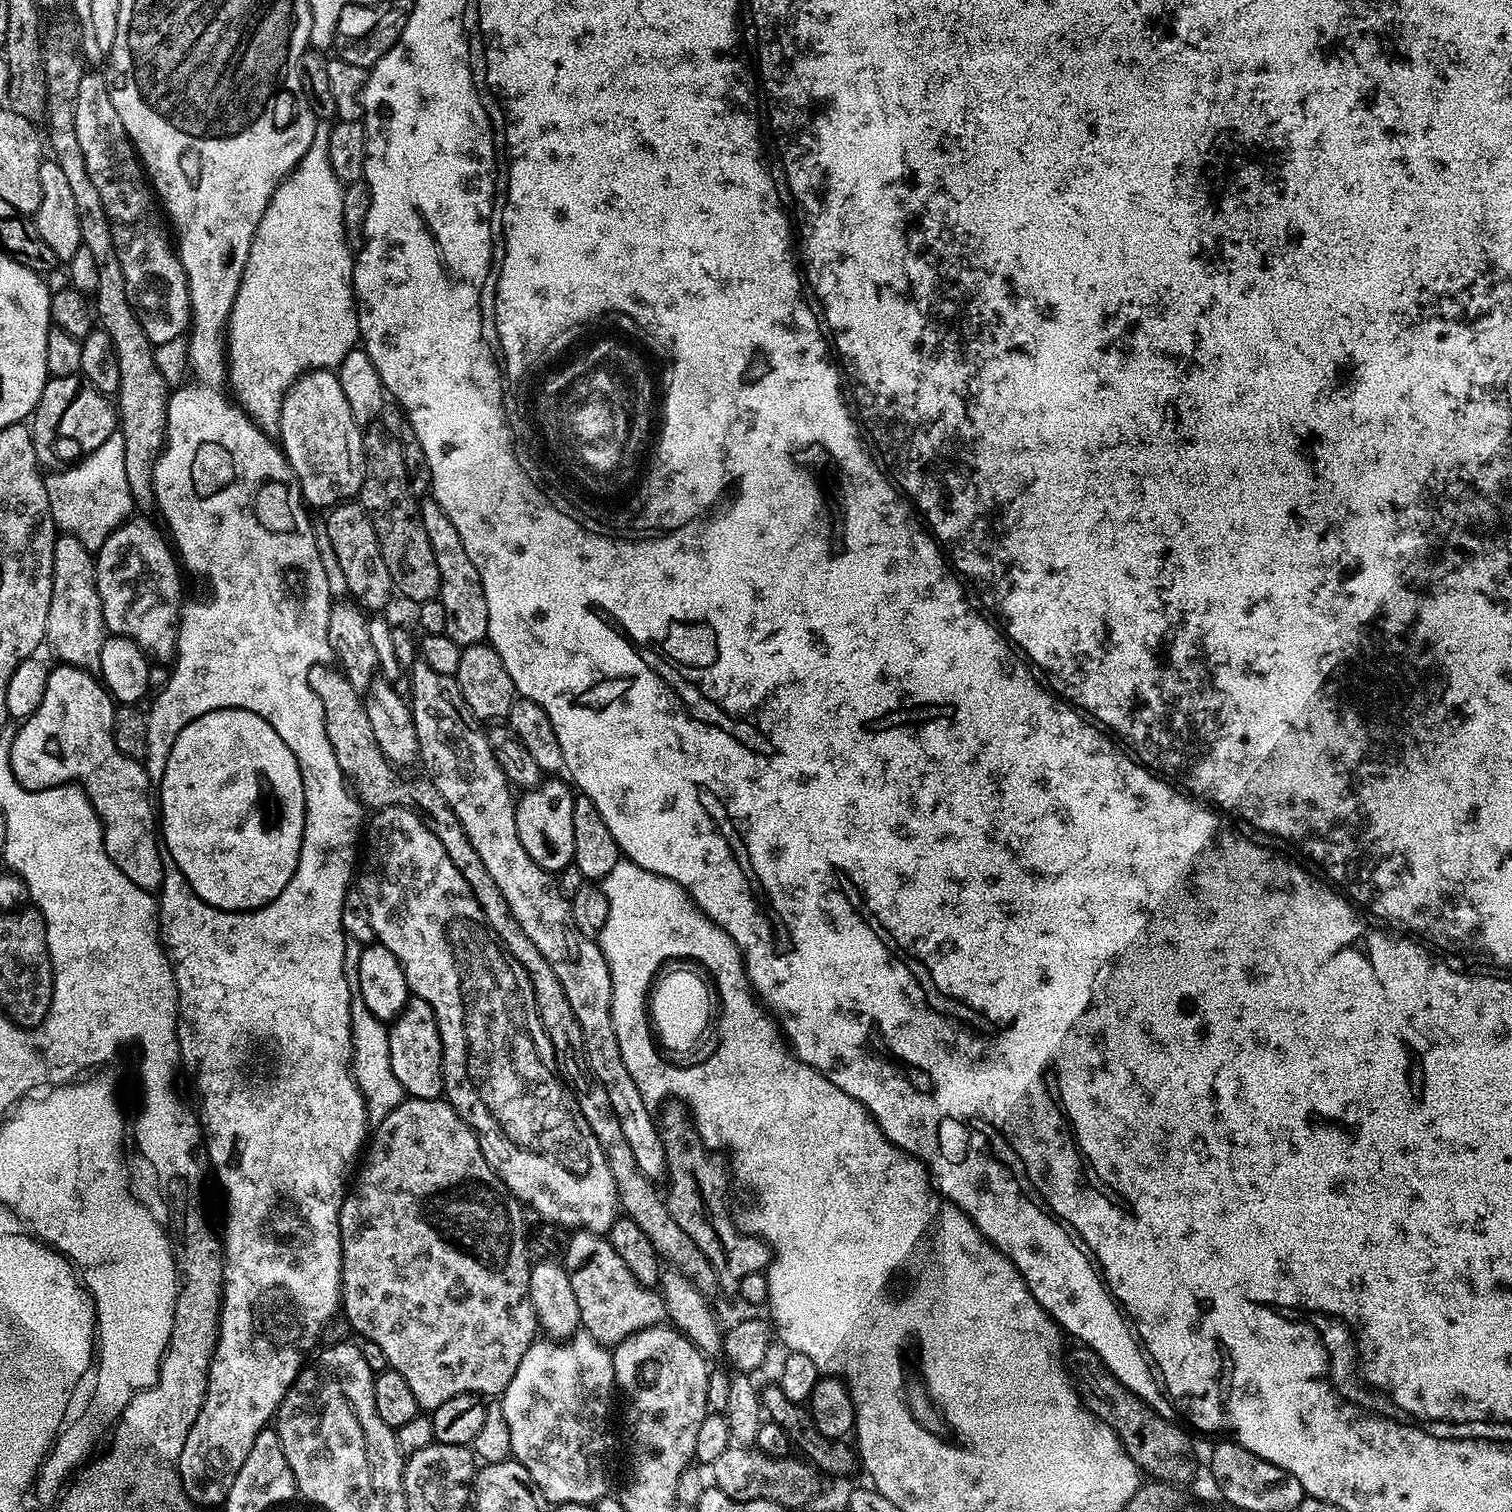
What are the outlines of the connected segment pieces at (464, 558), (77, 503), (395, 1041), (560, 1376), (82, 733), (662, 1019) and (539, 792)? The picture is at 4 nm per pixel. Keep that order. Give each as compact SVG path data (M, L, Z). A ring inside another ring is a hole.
M425 499L420 504L420 517L422 526L426 526L426 538L430 538L430 550L434 550L434 562L438 562L440 579L438 598L446 609L444 635L461 646L485 643L488 639L488 611L486 590L482 590L482 578L478 574L478 566L474 566L470 554L466 554L466 546L462 546L462 538L458 538L458 530L454 530L454 522L446 518L437 500Z
M113 434L109 440L102 442L102 446L98 446L98 450L87 453L81 460L84 461L74 465L69 472L60 472L57 476L47 477L48 497L57 529L61 533L76 536L78 542L82 542L82 546L86 546L88 552L95 554L100 551L109 534L119 528L134 512L130 482L126 482L126 450L123 439Z
M409 995L399 1016L388 1028L390 1070L414 1100L439 1100L444 1096L444 1051L438 1022L430 1002Z
M580 1330L567 1338L537 1338L526 1354L522 1354L522 1362L518 1362L518 1370L514 1370L514 1378L510 1378L510 1386L506 1386L499 1405L502 1414L506 1414L506 1426L510 1426L512 1456L530 1470L530 1478L534 1478L549 1504L582 1502L595 1505L596 1501L609 1495L604 1455L608 1452L612 1392L616 1391L612 1353L589 1332Z
M61 663L60 669L49 671L48 689L42 698L42 706L14 732L14 743L10 750L10 766L16 781L32 792L53 788L56 784L75 782L84 789L94 810L104 825L104 845L108 857L142 890L155 893L164 882L164 863L160 857L158 825L154 811L154 800L150 795L150 781L145 765L131 760L114 742L114 714L116 708L107 688L93 673L73 664Z
M674 958L672 972L658 976L650 982L648 995L648 1029L663 1032L665 1037L680 1037L683 1043L697 1043L698 1038L705 1032L705 1037L719 1038L722 1034L723 999L716 984L706 986L702 982L698 965L690 958Z
M548 778L516 800L518 842L522 842L522 850L526 850L542 870L553 874L560 874L574 858L574 792L565 784L560 778Z

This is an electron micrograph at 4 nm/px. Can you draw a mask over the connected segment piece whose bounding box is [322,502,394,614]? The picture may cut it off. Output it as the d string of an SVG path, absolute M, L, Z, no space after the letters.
M345 502L335 505L327 516L328 521L323 521L322 527L330 538L330 546L334 546L334 555L342 565L342 574L346 574L348 596L361 609L372 614L379 613L384 610L380 608L386 607L394 597L394 585L380 553L378 534L374 534L374 526L366 510L359 502Z

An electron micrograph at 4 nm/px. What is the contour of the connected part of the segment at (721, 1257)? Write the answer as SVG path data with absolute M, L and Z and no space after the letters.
M672 1100L665 1103L661 1110L658 1127L667 1160L665 1171L669 1186L668 1192L666 1188L666 1199L671 1217L711 1262L719 1289L737 1293L744 1276L767 1269L770 1249L760 1237L742 1234L734 1224L728 1208L727 1157L705 1144L703 1136L695 1128L691 1109L680 1101Z

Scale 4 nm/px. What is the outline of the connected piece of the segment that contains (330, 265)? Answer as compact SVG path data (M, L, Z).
M328 122L317 123L314 138L306 150L306 154L296 164L296 169L288 175L270 198L266 206L266 214L262 214L262 222L258 222L258 230L254 234L254 242L250 246L250 254L246 258L246 270L242 274L242 282L238 286L238 294L234 298L232 313L228 316L228 331L226 333L226 351L228 354L228 379L230 390L238 404L248 413L264 432L269 434L279 433L282 402L288 388L297 378L305 372L318 368L329 370L339 369L342 358L350 354L352 348L357 347L360 340L360 323L356 317L356 293L352 291L352 265L354 263L353 249L348 247L348 239L344 233L342 222L342 194L345 185L334 174L330 166L330 130L332 124Z

